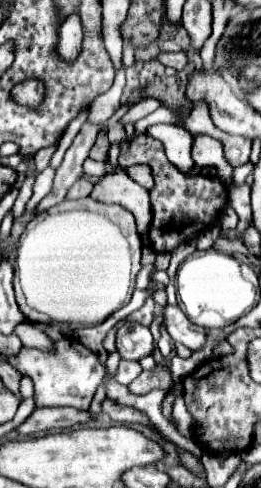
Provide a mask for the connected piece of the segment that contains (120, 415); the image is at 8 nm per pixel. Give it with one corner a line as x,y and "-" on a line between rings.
109,399
103,401
103,413
107,413
113,421
119,421
119,423
143,423
143,425
151,425
149,419
139,413
137,409
133,407
121,407

